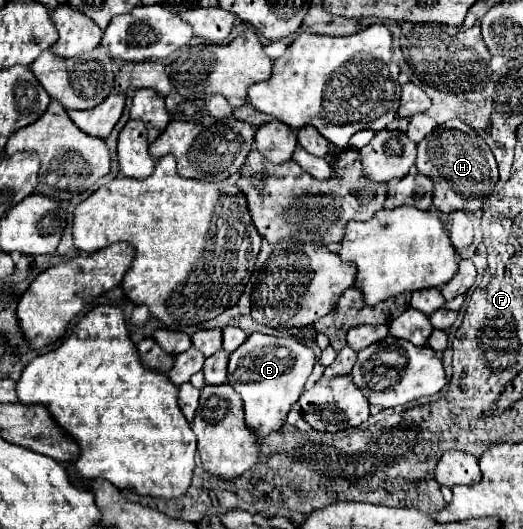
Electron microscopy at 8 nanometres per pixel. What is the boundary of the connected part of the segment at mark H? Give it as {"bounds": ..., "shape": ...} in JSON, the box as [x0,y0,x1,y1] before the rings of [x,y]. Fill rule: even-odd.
{"bounds":[415,119,499,213],"shape":[[[457,119],[443,123],[435,133],[427,135],[417,145],[415,167],[433,181],[433,205],[441,213],[481,209],[483,201],[491,195],[499,181],[497,161],[487,143],[475,129]]]}

